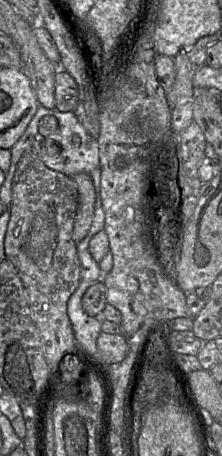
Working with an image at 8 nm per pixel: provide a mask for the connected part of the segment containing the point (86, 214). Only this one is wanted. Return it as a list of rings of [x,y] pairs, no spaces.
[[[78,173],[70,178],[76,183],[78,189],[78,208],[73,225],[72,237],[79,243],[88,234],[95,210],[95,188],[90,175]]]

